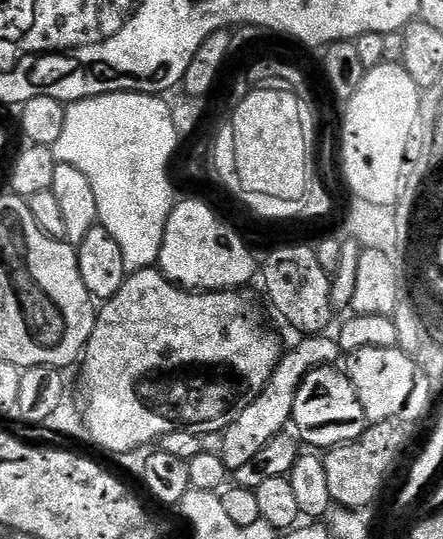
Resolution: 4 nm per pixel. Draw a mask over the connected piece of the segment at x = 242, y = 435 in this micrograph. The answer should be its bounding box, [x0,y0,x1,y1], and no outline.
[219,334,343,471]

